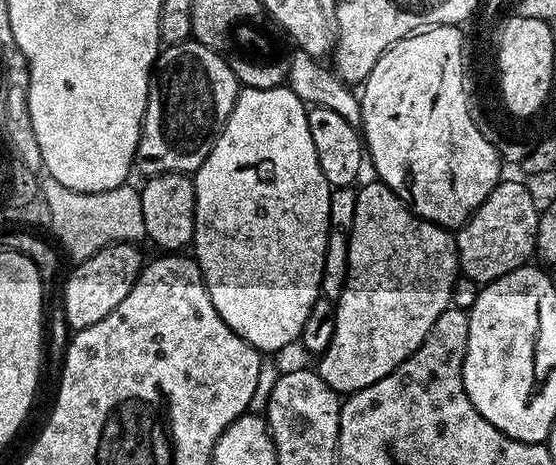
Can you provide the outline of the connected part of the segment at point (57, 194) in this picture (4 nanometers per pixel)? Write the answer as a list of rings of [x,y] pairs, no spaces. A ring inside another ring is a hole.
[[[48,177],[40,180],[39,195],[43,203],[45,199],[45,207],[49,210],[49,219],[57,234],[56,242],[65,246],[66,253],[73,261],[89,259],[99,253],[99,249],[113,243],[137,245],[140,244],[140,239],[146,238],[141,192],[136,186],[129,186],[122,185],[88,195],[82,191],[67,189],[67,185],[59,185],[59,181]]]

